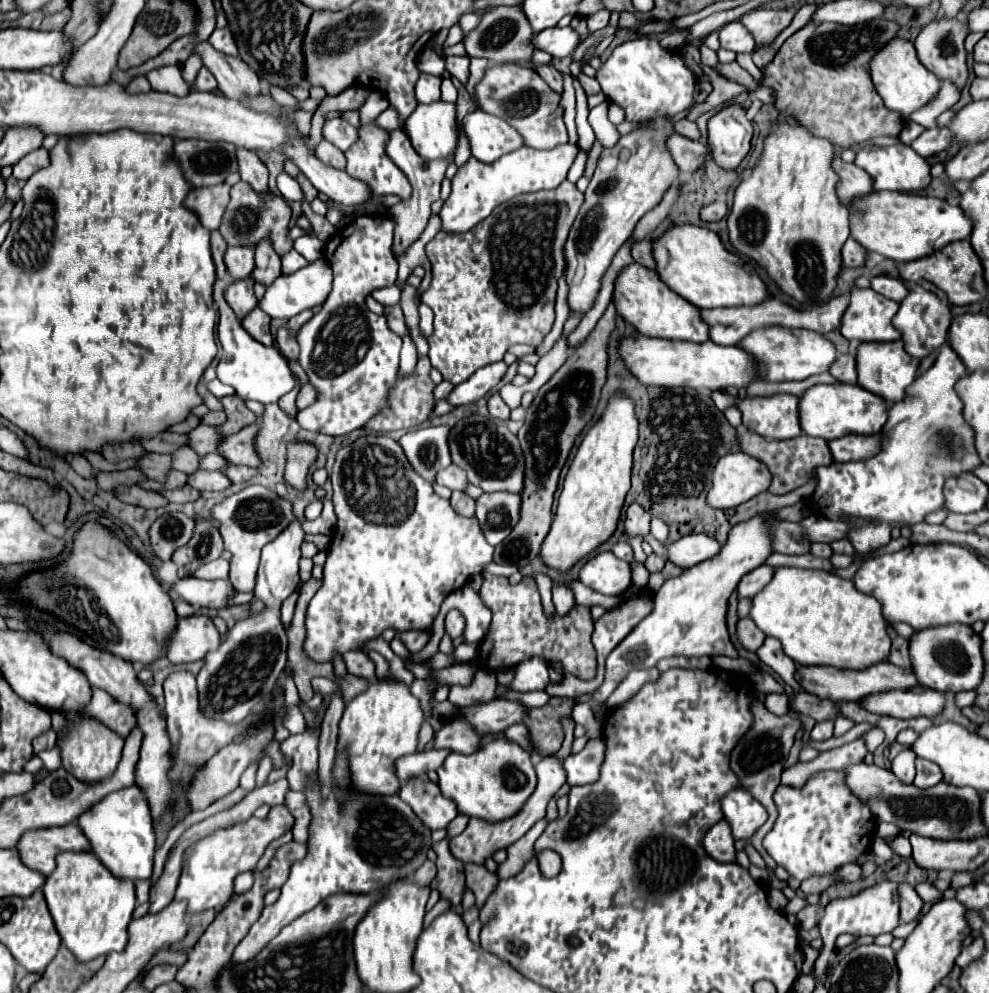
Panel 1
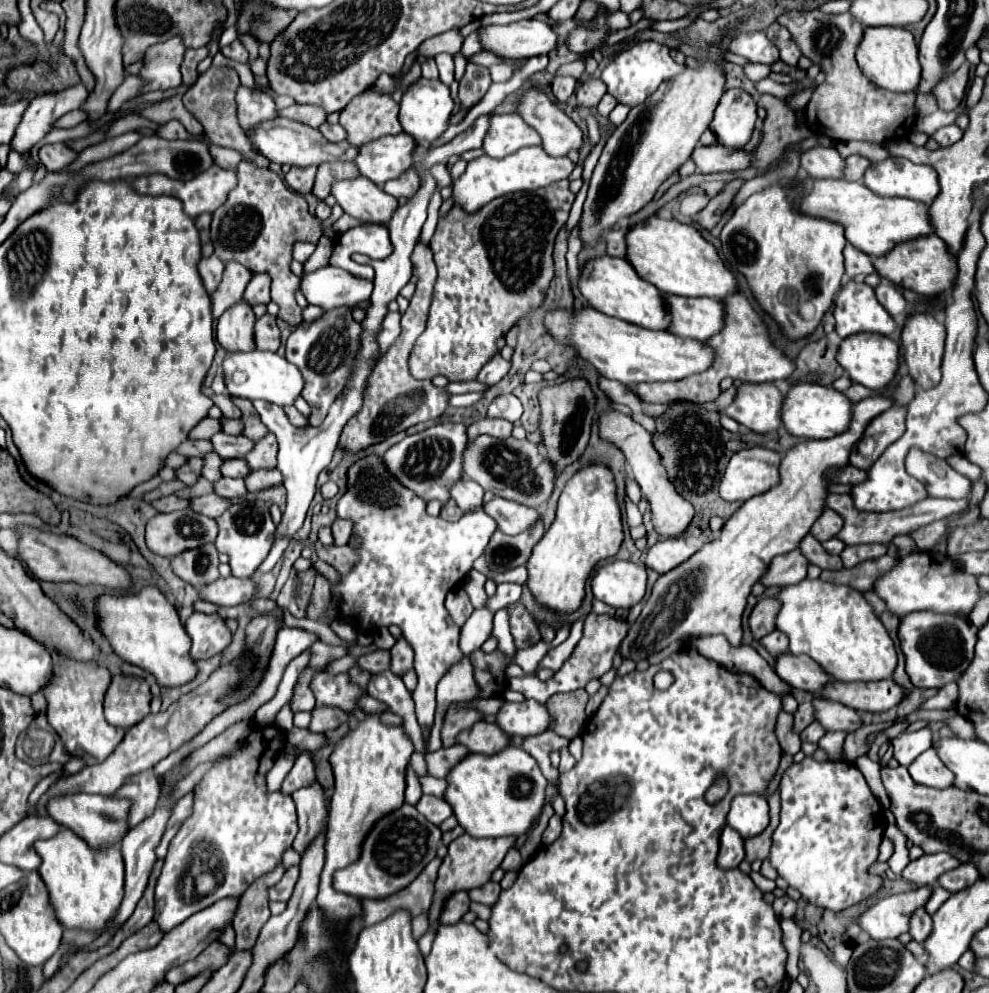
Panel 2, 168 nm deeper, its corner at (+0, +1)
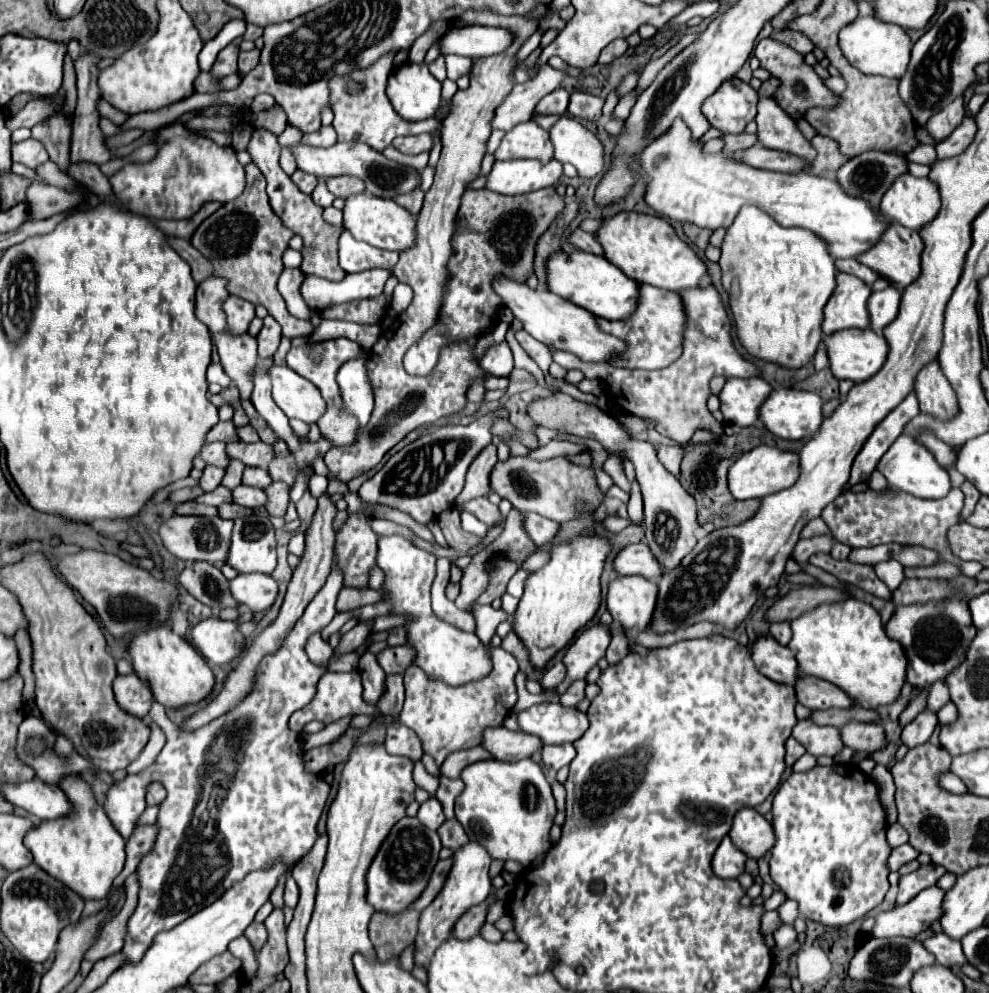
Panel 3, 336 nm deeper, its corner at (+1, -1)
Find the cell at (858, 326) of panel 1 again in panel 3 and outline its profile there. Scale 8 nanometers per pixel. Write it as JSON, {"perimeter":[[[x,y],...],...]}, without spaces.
{"perimeter":[[[838,272],[836,292],[832,294],[832,300],[828,300],[828,308],[824,308],[824,324],[822,324],[824,334],[834,334],[838,330],[846,330],[846,328],[870,328],[870,316],[868,316],[868,308],[866,308],[870,294],[872,294],[872,290],[868,284],[860,282],[856,276]]]}

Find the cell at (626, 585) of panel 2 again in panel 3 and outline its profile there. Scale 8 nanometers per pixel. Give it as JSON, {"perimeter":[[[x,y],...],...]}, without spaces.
{"perimeter":[[[616,576],[608,584],[606,606],[624,630],[646,630],[656,604],[658,586],[644,576]]]}

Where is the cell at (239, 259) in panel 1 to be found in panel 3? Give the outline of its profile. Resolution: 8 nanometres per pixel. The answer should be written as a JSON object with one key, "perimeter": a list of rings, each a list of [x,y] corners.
{"perimeter":[[[212,276],[198,286],[196,292],[196,318],[204,322],[216,338],[226,328],[226,314],[222,304],[230,296],[228,280]]]}

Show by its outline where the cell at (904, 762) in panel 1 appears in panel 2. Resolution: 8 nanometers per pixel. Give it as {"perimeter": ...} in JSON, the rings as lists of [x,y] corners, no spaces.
{"perimeter":[[[921,728],[917,732],[903,732],[901,736],[891,740],[895,748],[895,758],[901,766],[909,766],[921,752],[931,748],[931,730]]]}

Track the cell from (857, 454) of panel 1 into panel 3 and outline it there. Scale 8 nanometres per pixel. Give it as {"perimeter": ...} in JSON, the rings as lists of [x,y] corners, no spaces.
{"perimeter":[[[910,392],[910,396],[898,404],[870,434],[870,438],[866,440],[866,444],[862,446],[862,450],[858,452],[854,464],[852,464],[852,476],[848,482],[848,488],[858,484],[858,482],[866,482],[868,476],[876,470],[880,458],[886,454],[886,450],[890,448],[890,444],[902,434],[902,428],[908,420],[912,420],[912,416],[916,416],[916,412],[920,412],[918,408],[918,400],[916,394]]]}

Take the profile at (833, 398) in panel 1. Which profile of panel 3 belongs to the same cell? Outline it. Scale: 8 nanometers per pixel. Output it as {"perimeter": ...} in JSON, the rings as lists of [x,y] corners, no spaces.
{"perimeter":[[[782,388],[782,390],[774,390],[772,396],[768,396],[768,400],[762,404],[760,420],[770,432],[774,432],[776,436],[784,440],[802,440],[802,438],[814,436],[820,430],[822,420],[824,420],[822,406],[824,406],[824,400],[816,392]]]}

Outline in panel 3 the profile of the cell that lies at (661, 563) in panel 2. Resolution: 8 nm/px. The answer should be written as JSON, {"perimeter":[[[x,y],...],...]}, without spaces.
{"perimeter":[[[646,542],[626,546],[614,558],[614,568],[620,574],[640,574],[648,580],[658,580],[664,574],[664,564],[652,554]]]}

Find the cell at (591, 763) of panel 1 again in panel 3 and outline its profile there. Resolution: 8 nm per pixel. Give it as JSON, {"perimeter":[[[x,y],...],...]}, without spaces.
{"perimeter":[[[554,744],[542,748],[542,762],[548,770],[560,770],[562,766],[570,764],[576,756],[576,750],[572,744]]]}

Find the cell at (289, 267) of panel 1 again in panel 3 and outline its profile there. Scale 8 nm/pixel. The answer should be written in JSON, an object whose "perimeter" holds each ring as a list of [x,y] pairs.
{"perimeter":[[[286,268],[280,274],[278,290],[280,290],[282,298],[286,300],[290,314],[294,314],[296,318],[306,320],[312,310],[302,302],[302,296],[300,296],[300,284],[302,284],[302,280],[304,280],[304,274],[300,272],[300,268],[294,268],[294,270]]]}

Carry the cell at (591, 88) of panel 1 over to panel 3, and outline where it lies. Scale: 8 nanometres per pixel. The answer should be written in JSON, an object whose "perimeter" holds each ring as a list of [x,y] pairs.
{"perimeter":[[[574,92],[570,96],[570,106],[568,114],[574,118],[584,118],[584,120],[598,120],[602,114],[604,100],[598,96],[592,96],[588,92]]]}

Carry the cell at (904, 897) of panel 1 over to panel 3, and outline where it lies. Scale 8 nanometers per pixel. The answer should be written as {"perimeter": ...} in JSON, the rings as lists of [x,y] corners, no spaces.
{"perimeter":[[[934,932],[934,936],[926,938],[922,944],[924,944],[924,948],[928,948],[928,952],[932,952],[936,956],[936,962],[942,966],[954,968],[954,966],[960,966],[966,962],[960,942],[948,940],[948,936],[944,936],[942,932]]]}

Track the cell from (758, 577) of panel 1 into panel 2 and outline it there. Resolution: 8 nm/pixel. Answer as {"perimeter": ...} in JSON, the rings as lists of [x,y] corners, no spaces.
{"perimeter":[[[793,550],[773,558],[769,570],[765,572],[761,584],[763,586],[789,586],[797,584],[807,576],[809,560],[801,554],[801,550]]]}

